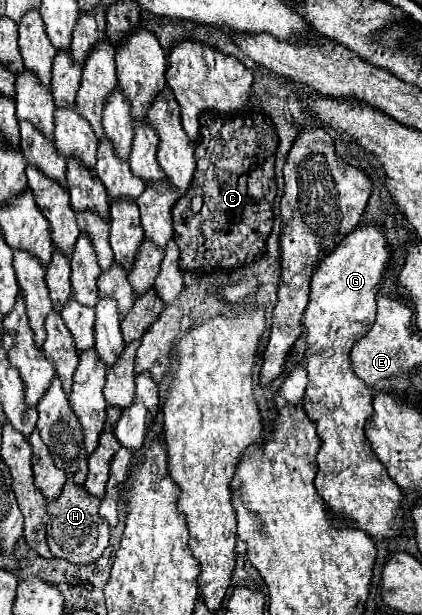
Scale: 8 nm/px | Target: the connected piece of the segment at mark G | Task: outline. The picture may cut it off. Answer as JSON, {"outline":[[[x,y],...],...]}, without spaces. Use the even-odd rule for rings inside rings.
{"outline":[[[360,225],[320,261],[312,275],[310,303],[304,311],[308,387],[304,409],[318,427],[322,447],[318,451],[316,491],[334,519],[362,529],[372,539],[394,539],[404,529],[402,489],[390,479],[386,467],[370,449],[364,423],[372,415],[372,391],[352,373],[350,349],[366,335],[376,317],[376,293],[382,287],[382,271],[390,257],[382,227]]]}

